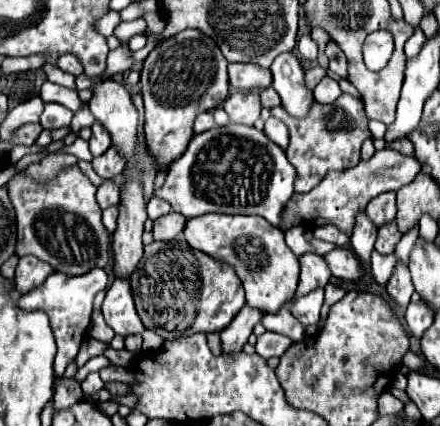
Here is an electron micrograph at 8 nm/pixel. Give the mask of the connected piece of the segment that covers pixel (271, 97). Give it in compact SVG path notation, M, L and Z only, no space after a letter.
M271 86L265 88L265 90L259 90L259 98L261 98L261 106L263 106L263 108L269 108L269 110L273 110L275 106L281 104L279 94L277 94Z

